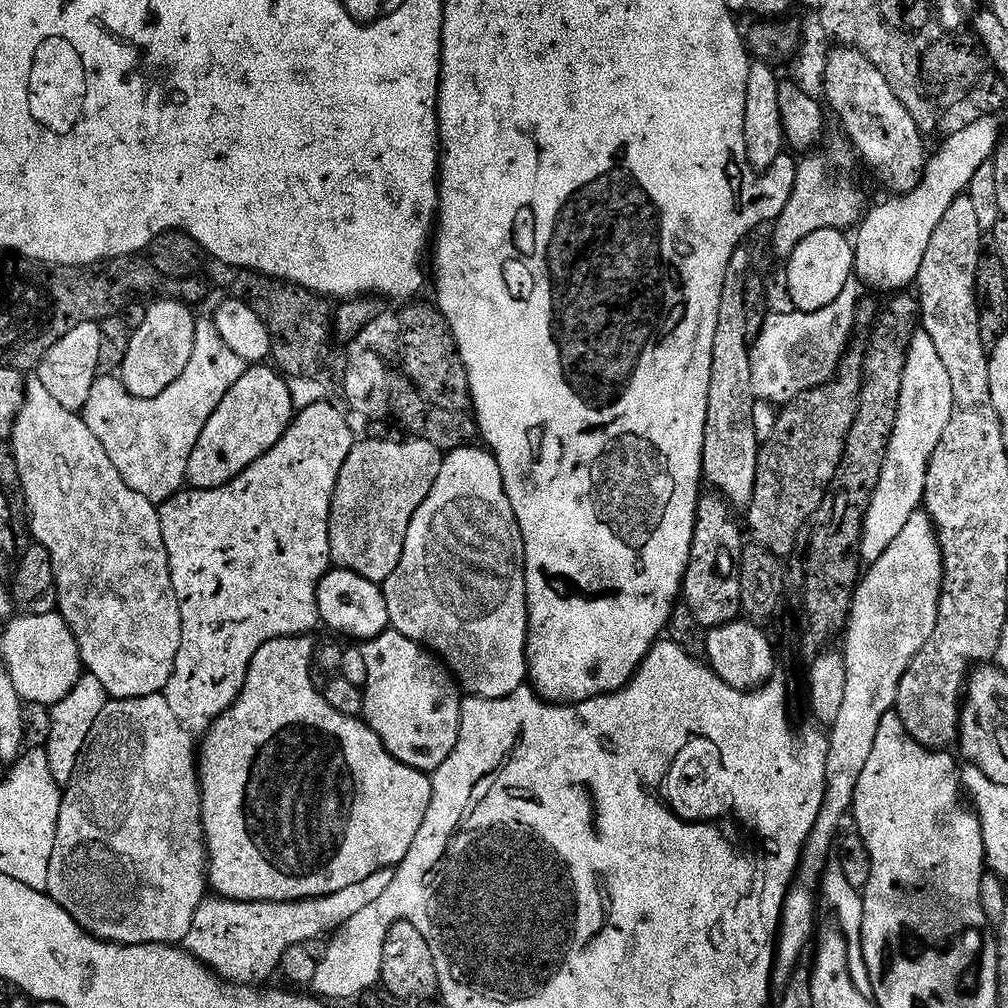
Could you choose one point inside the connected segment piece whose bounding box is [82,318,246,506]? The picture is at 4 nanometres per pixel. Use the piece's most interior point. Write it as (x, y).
(150, 440)

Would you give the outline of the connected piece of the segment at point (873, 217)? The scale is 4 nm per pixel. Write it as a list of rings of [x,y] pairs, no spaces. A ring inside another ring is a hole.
[[[981,115],[973,124],[958,129],[933,156],[931,153],[930,159],[924,165],[924,176],[920,179],[920,185],[914,191],[893,195],[888,198],[892,200],[886,201],[885,204],[867,209],[866,215],[854,232],[856,254],[854,276],[861,285],[868,287],[869,284],[874,291],[888,292],[887,294],[900,294],[915,285],[918,270],[922,270],[922,258],[926,255],[926,249],[930,247],[930,238],[934,235],[934,230],[938,230],[938,222],[942,222],[942,217],[946,214],[946,210],[950,210],[956,197],[967,193],[974,174],[978,174],[982,165],[993,159],[997,145],[1002,140],[998,120],[995,115]]]

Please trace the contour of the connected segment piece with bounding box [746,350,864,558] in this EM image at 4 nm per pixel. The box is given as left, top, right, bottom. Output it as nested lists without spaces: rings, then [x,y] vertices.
[[[849,351],[840,364],[840,370],[834,379],[817,388],[798,394],[789,404],[779,409],[774,434],[763,441],[758,458],[758,478],[754,486],[752,503],[747,507],[748,528],[752,531],[751,539],[761,544],[781,558],[801,546],[800,535],[805,535],[810,521],[822,506],[824,496],[828,492],[834,474],[842,462],[842,454],[846,446],[846,438],[850,434],[850,426],[854,426],[854,418],[858,418],[860,395],[864,385],[864,357],[858,351]]]

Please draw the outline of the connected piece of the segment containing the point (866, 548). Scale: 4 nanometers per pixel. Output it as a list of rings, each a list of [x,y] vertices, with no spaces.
[[[918,330],[906,354],[898,418],[888,443],[888,453],[884,459],[880,481],[866,510],[859,550],[865,561],[873,562],[882,558],[890,542],[894,542],[894,538],[902,534],[906,522],[910,522],[915,512],[921,511],[930,458],[938,442],[942,442],[946,426],[950,426],[953,410],[954,386],[950,386],[950,374],[946,374],[946,366],[938,355],[937,347],[934,346],[934,338],[930,338],[928,332]]]

